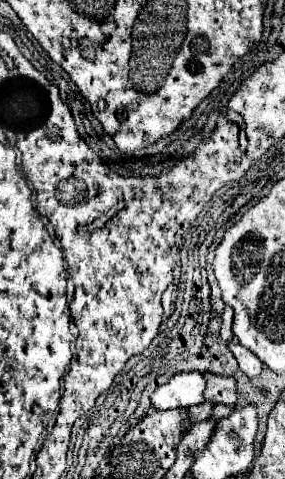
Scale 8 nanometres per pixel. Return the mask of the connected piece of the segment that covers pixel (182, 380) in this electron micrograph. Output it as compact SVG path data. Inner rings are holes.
M197 371L179 373L169 383L153 391L151 407L157 411L167 411L199 405L203 403L203 391L205 391L205 379L201 373Z

